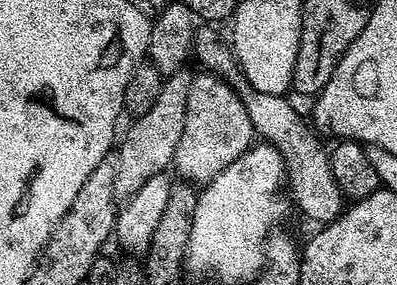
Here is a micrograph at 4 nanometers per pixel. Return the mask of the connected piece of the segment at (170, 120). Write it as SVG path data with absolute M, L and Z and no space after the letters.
M188 68L168 74L161 82L159 99L151 106L147 115L136 118L133 126L120 138L115 149L115 198L130 197L151 175L166 172L172 166L175 147L179 147L179 135L183 135L183 115L187 113L187 91L191 87L194 74Z

